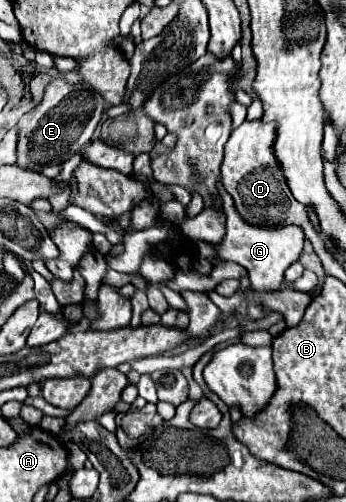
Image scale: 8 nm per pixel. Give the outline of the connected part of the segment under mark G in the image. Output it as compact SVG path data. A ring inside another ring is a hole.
M221 181L218 182L220 190L222 190L222 198L224 198L224 212L226 212L226 236L220 242L222 248L218 248L218 256L238 262L242 264L248 274L250 274L250 288L260 290L260 292L268 292L268 290L280 290L282 282L284 282L284 270L298 260L300 252L302 252L302 244L304 244L304 230L300 226L254 226L246 220L242 220L242 216L238 214L234 200L230 198L230 194L222 188Z

